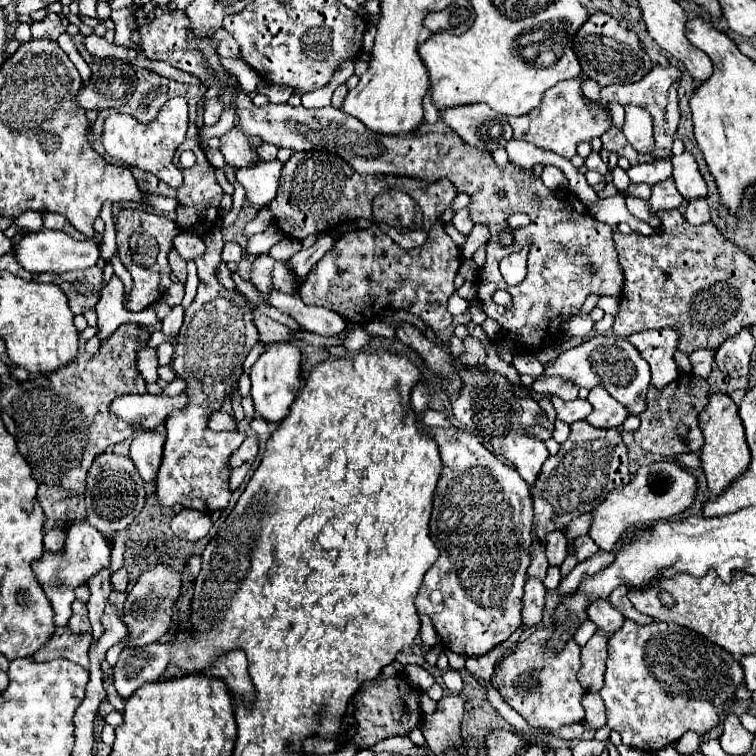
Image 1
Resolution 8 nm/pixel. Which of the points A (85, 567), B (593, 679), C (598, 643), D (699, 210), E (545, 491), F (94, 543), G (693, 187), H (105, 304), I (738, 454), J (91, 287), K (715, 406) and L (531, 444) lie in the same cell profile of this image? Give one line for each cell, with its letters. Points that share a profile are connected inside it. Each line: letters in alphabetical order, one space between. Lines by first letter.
A F
B C
D
E
G
H
I K
J
L

